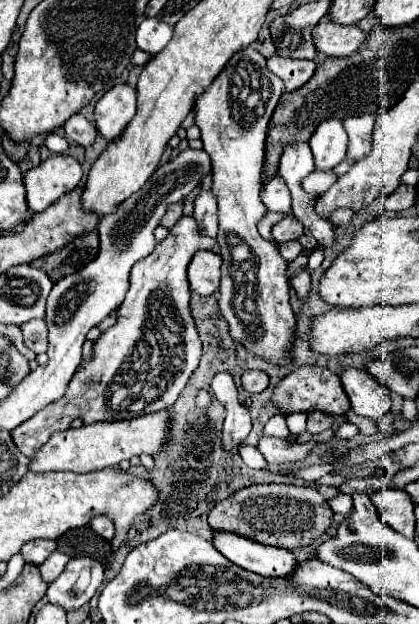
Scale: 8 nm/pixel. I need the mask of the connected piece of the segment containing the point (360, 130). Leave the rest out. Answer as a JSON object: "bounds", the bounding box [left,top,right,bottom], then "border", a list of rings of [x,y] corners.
{"bounds":[345,115,375,163],"border":[[[359,115],[353,119],[345,119],[345,129],[349,135],[349,147],[347,147],[347,157],[345,157],[347,161],[357,163],[371,153],[373,125],[375,125],[375,119],[371,115]]]}

